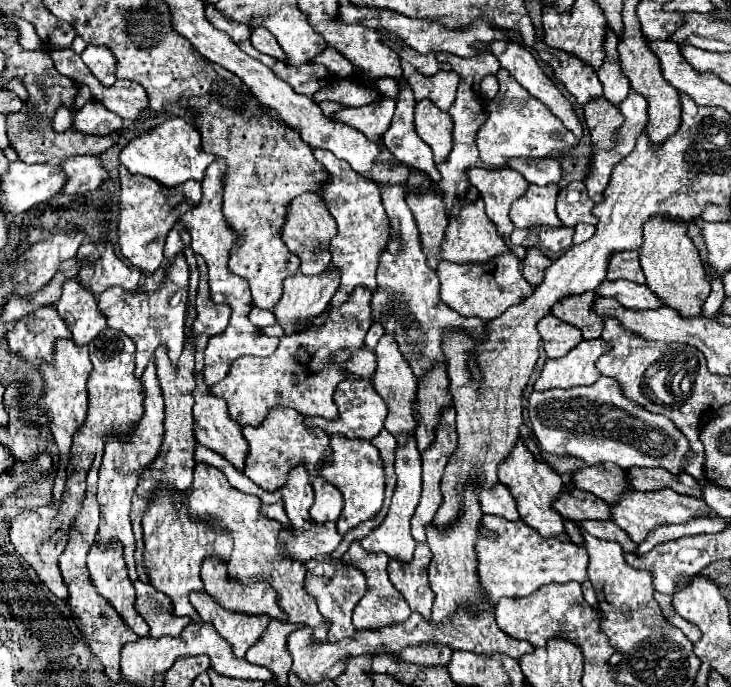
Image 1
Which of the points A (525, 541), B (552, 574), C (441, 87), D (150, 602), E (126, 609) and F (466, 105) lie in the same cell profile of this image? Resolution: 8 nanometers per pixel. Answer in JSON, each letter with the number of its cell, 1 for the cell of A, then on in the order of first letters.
{"A":1,"B":1,"C":2,"D":3,"E":4,"F":5}

